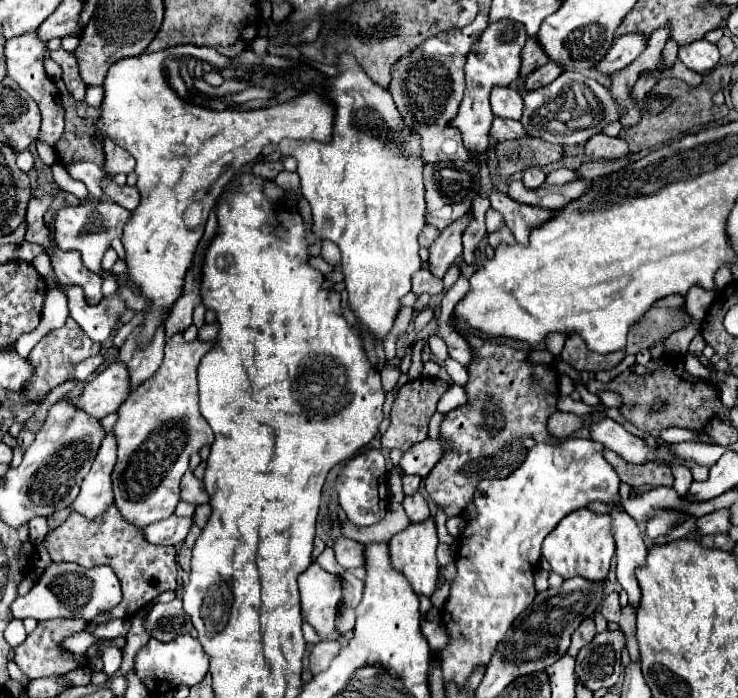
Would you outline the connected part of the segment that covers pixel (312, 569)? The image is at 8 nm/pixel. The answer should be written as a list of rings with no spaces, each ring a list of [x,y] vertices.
[[[316,562],[298,576],[300,598],[302,598],[302,618],[316,628],[322,638],[338,640],[334,618],[340,604],[340,576],[324,572]]]

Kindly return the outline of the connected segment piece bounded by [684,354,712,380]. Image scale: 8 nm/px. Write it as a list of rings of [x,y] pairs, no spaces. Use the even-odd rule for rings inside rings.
[[[687,354],[684,357],[684,366],[689,374],[692,374],[694,378],[700,378],[708,380],[712,374],[711,369],[703,366],[699,359],[691,354]]]

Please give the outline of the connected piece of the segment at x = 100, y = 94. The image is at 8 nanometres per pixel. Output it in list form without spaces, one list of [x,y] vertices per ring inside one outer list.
[[[90,86],[84,100],[86,100],[90,106],[100,108],[100,106],[102,106],[102,100],[104,100],[104,88],[102,88],[102,86]]]

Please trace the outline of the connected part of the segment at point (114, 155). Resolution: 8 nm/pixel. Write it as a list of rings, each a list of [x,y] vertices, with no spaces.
[[[106,138],[104,142],[104,152],[106,152],[106,166],[102,168],[108,176],[118,174],[118,172],[132,172],[134,170],[134,158],[122,150],[118,144],[114,144],[110,138]]]

